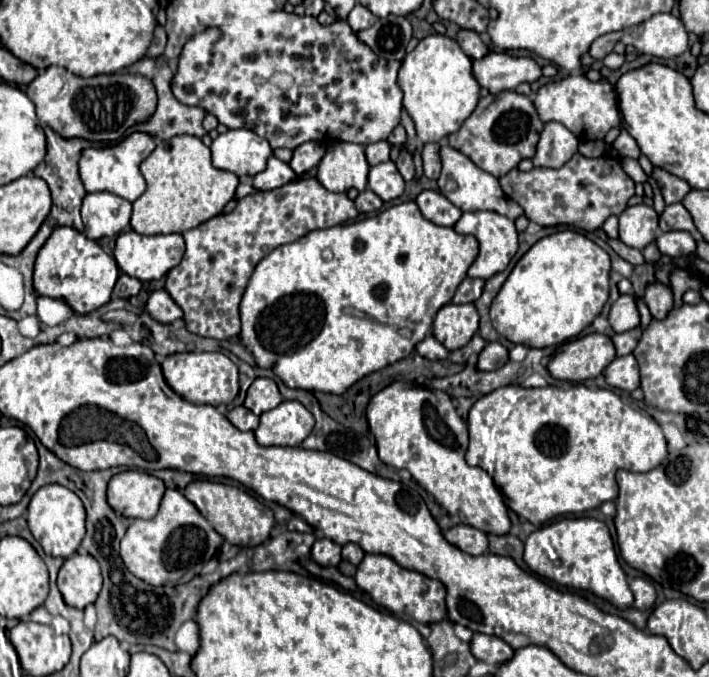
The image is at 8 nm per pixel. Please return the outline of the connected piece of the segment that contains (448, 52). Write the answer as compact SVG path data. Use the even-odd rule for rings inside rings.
M441 34L423 38L417 48L403 58L399 70L399 86L405 94L403 108L413 118L417 138L423 144L439 142L441 138L459 130L465 118L475 110L481 90L471 74L471 58L453 38Z

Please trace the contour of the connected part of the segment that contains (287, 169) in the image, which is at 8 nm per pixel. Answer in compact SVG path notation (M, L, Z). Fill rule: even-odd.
M271 156L267 160L265 170L253 178L253 186L257 190L275 190L295 178L297 178L297 174L291 170L291 166L287 162L281 162L275 156Z

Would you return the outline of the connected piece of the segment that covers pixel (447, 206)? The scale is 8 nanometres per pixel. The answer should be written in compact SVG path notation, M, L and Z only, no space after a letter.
M423 190L417 196L417 206L423 210L423 216L439 226L455 226L455 222L461 218L461 210L451 204L441 192Z

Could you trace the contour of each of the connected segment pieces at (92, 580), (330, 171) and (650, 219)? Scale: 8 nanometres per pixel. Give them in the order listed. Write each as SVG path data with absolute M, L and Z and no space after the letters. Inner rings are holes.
M73 554L69 556L57 578L57 586L63 594L63 600L69 606L85 608L93 604L101 590L101 570L97 560L91 554Z
M335 142L333 146L329 146L327 154L317 166L317 180L331 192L347 192L349 188L357 188L361 192L367 188L367 174L369 164L363 154L363 146L351 142Z
M647 204L629 206L619 216L619 240L631 248L643 250L657 236L659 228L657 212Z

